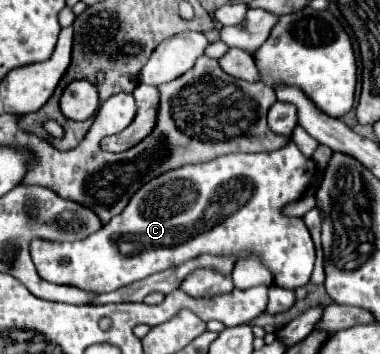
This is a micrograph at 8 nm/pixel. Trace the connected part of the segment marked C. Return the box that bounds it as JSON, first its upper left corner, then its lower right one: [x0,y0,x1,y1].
[31,141,315,293]

